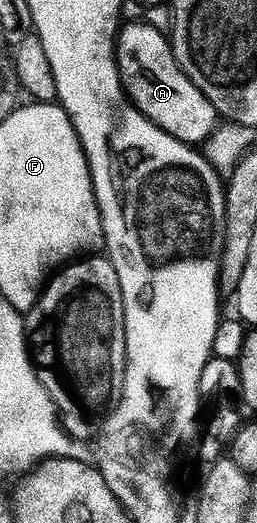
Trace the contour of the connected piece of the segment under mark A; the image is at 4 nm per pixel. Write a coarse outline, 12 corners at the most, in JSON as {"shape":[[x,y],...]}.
{"shape":[[125,21],[116,63],[128,101],[179,142],[207,143],[214,104],[169,35]]}

